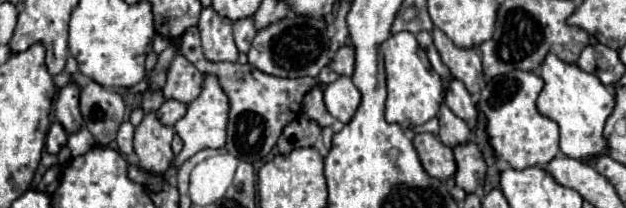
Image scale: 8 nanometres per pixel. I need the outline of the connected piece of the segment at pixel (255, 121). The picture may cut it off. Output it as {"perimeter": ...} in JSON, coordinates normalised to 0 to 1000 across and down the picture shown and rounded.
{"perimeter":[[[307,125],[291,163],[288,260],[294,260],[323,356],[342,356],[351,385],[358,452],[367,481],[367,567],[364,567],[364,702],[361,721],[383,769],[409,779],[431,750],[450,615],[466,587],[482,510],[486,452],[505,413],[505,375],[441,375],[415,346],[409,317],[383,298],[335,298],[326,269],[316,135]]]}

